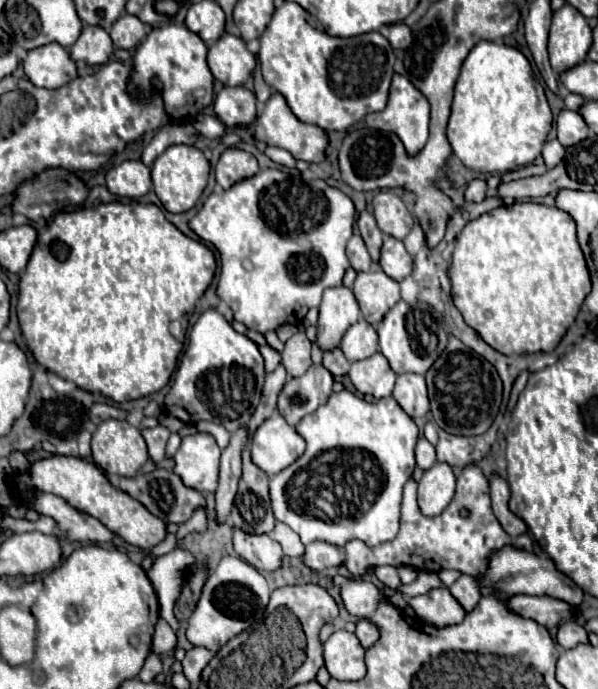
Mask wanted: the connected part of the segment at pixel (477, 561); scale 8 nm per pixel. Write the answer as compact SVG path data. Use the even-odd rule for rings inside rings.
M465 466L461 476L457 478L457 490L453 502L445 508L443 514L435 518L425 518L417 506L417 484L411 478L403 488L403 502L401 502L401 530L395 540L383 542L375 548L365 546L359 540L353 540L345 546L345 566L355 576L361 578L367 570L375 570L377 566L413 566L415 570L425 572L439 572L443 568L459 570L461 574L475 576L485 570L487 558L493 550L511 544L513 538L507 536L499 520L491 510L489 498L489 480L477 466ZM461 510L467 510L467 516L461 516Z

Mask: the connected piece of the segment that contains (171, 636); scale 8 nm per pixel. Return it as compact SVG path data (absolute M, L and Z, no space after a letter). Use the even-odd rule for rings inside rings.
M159 618L157 626L155 626L155 634L153 634L153 652L155 654L169 654L173 652L177 646L177 638L175 638L175 632L171 630L171 626Z

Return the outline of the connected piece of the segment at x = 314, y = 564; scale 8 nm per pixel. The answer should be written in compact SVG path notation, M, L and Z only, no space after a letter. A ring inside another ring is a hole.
M311 542L305 546L303 562L311 570L325 570L343 564L343 550L327 542Z

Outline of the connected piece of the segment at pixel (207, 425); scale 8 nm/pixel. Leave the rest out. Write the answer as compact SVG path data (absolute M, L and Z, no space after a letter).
M197 422L197 430L211 434L211 436L217 440L217 444L219 444L221 448L225 448L225 446L229 444L231 434L229 434L223 426L219 426L219 424L213 424L213 422Z

